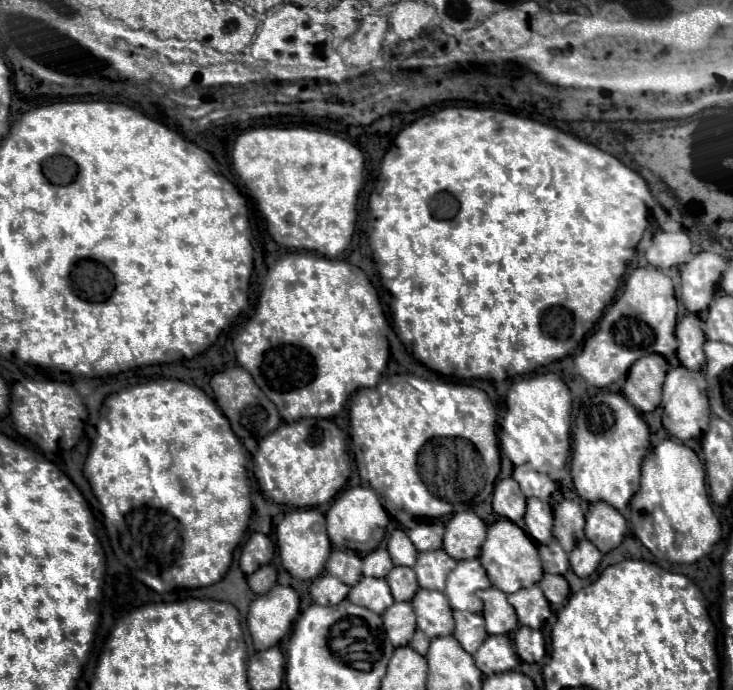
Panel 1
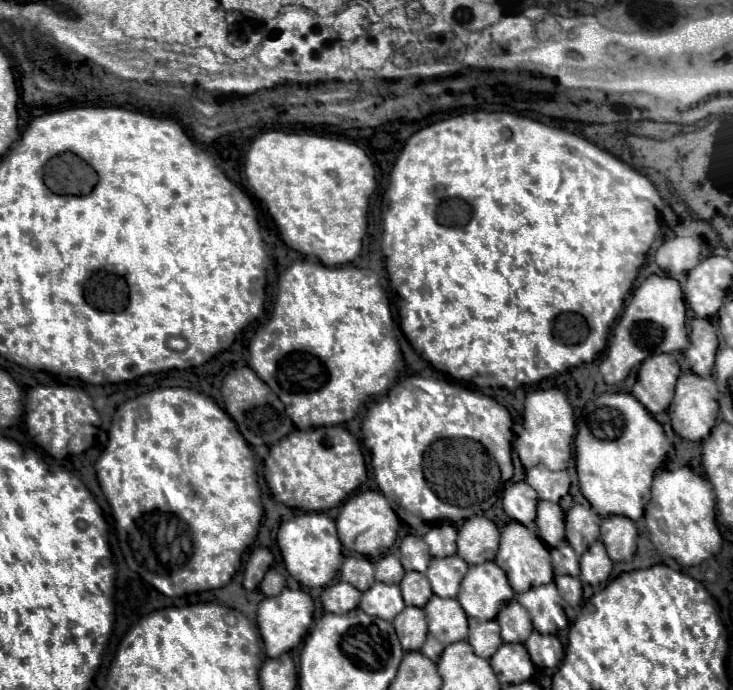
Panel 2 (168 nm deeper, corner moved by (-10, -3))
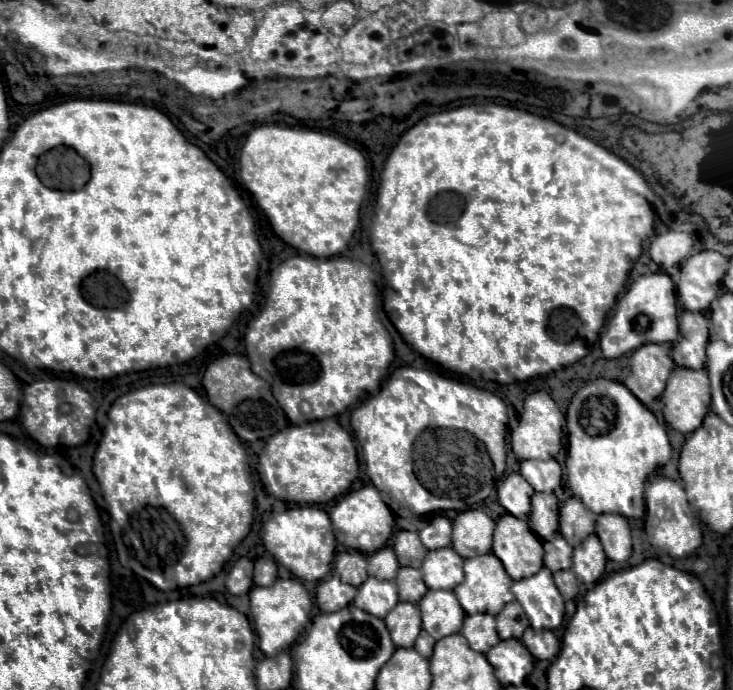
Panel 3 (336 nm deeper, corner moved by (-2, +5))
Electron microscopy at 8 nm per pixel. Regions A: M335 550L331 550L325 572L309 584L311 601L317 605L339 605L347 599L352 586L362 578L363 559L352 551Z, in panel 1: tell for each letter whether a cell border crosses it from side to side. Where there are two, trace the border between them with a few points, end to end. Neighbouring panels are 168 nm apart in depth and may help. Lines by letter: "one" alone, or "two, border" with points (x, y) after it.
A: two, border (325, 572), (337, 576), (351, 587)

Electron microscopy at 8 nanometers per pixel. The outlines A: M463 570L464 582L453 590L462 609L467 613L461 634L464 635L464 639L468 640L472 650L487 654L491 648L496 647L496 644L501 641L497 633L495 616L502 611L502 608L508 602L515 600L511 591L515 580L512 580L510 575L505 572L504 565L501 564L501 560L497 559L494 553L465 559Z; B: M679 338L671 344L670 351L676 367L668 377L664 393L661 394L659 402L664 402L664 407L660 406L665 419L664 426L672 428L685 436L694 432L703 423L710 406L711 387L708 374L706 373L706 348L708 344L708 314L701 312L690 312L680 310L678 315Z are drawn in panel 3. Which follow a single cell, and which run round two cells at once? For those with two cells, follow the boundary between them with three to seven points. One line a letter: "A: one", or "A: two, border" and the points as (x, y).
A: two, border (467, 615), (473, 612), (486, 612), (494, 616)
B: two, border (676, 366), (690, 367), (704, 369)

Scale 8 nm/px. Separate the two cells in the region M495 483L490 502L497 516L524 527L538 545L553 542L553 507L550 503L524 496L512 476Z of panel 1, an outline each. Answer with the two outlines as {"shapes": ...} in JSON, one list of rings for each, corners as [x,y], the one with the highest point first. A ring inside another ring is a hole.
{"shapes":[[[[511,476],[495,483],[496,487],[493,487],[493,494],[490,497],[491,509],[497,516],[524,527],[527,497],[523,495],[517,481]]],[[[527,498],[524,529],[537,544],[553,542],[553,507],[547,501]]]]}

